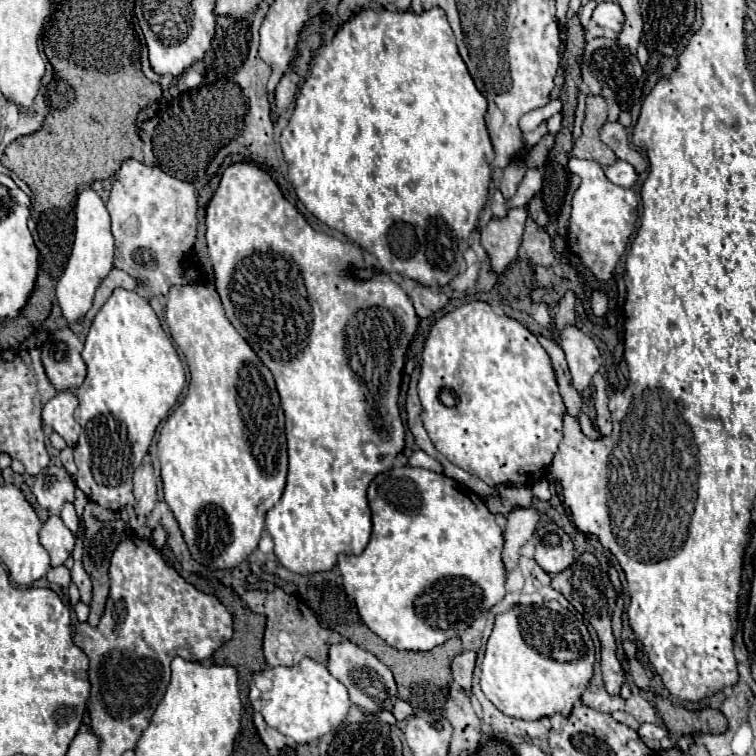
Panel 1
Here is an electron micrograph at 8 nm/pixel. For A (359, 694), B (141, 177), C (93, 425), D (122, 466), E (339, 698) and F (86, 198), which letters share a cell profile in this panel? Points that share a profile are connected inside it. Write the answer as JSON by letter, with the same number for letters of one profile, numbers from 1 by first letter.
{"A":1,"B":2,"C":3,"D":3,"E":4,"F":5}

